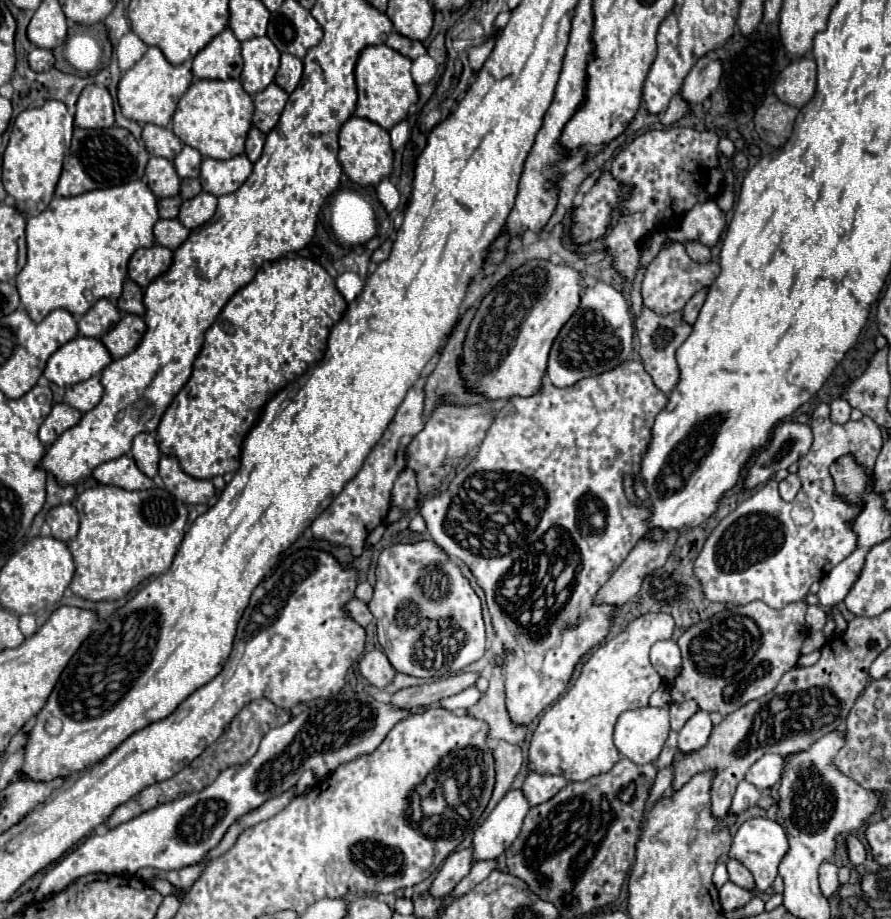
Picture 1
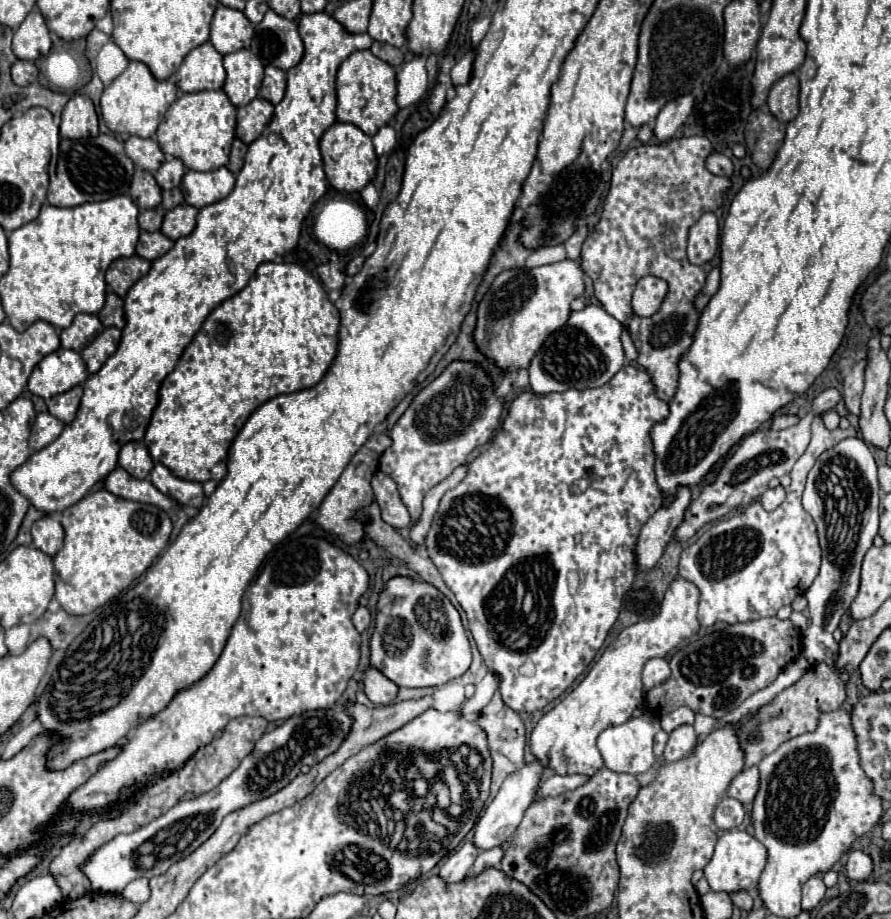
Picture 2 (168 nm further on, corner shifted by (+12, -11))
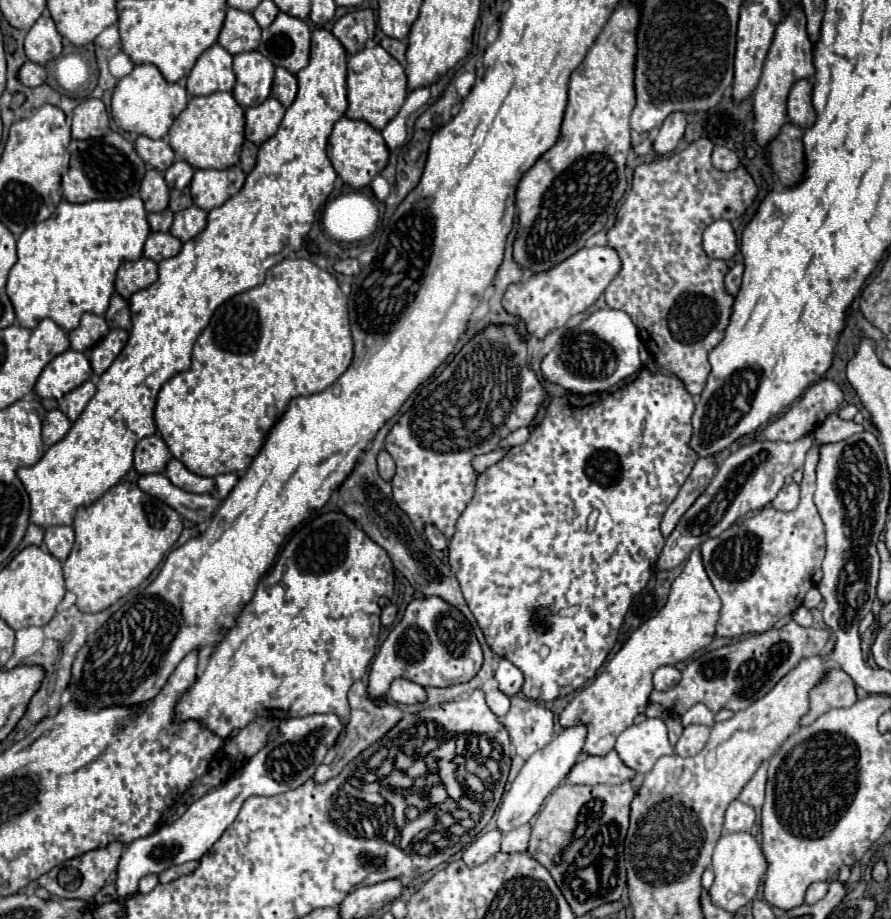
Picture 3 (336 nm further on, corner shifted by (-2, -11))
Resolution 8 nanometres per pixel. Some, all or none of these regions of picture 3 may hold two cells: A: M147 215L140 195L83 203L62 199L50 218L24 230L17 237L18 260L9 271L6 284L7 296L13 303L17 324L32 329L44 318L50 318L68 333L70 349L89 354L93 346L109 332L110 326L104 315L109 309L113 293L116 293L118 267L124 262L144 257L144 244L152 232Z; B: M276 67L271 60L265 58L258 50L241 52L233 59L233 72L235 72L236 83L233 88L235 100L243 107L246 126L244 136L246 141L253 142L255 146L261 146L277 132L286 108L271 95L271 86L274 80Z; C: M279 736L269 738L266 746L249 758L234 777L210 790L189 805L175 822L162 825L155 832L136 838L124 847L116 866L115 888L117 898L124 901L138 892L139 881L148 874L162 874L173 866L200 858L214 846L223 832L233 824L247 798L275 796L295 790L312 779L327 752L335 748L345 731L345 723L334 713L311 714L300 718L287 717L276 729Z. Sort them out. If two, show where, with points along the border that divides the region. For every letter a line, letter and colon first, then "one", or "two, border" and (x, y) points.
A: two, border (103, 315), (87, 311), (80, 318), (78, 324), (67, 332)
B: two, border (270, 96), (261, 103), (244, 109)
C: one

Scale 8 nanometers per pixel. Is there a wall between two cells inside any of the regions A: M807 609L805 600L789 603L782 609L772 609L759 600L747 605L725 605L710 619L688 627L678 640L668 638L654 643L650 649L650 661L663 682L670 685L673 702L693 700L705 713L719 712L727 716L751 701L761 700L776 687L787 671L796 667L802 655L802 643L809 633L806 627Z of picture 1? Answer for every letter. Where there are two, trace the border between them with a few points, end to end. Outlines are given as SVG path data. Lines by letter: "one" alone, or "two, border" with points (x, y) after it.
A: two, border (676, 640), (681, 654), (681, 669), (670, 685)

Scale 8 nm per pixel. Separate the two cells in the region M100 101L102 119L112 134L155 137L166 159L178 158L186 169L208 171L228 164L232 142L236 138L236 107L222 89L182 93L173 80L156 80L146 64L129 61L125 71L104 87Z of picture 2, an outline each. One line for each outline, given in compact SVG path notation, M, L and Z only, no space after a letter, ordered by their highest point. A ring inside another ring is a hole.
M129 61L125 71L119 74L111 84L104 87L101 103L101 116L111 133L139 136L139 138L155 137L157 127L164 120L165 112L176 100L179 91L171 80L156 80L146 64Z
M222 89L179 92L157 127L155 139L166 159L178 158L186 169L208 171L228 164L232 142L236 138L235 130L236 107Z

